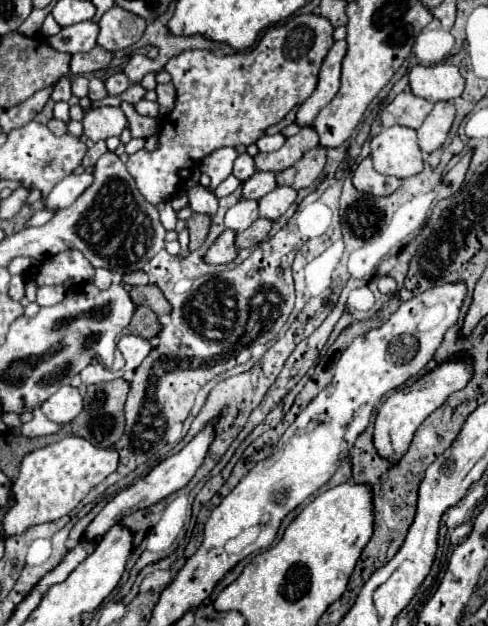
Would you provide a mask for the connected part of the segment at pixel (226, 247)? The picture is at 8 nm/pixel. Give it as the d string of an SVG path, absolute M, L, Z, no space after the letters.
M224 230L204 254L204 262L206 264L230 264L238 252L234 246L234 238L236 234L232 234L232 230Z

